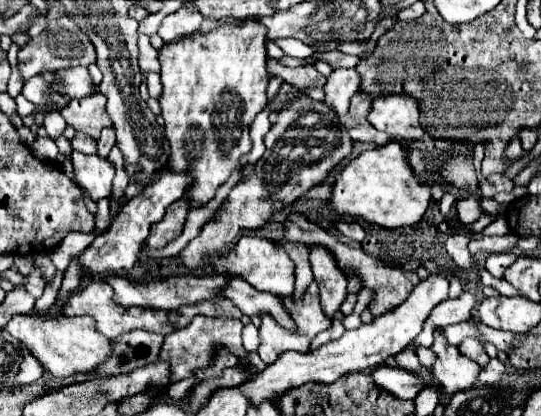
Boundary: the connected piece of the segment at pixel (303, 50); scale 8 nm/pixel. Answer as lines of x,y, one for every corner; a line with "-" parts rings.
278,38
273,40
273,42
275,42
286,55
292,57
305,58
316,51
314,46
304,44
294,38

